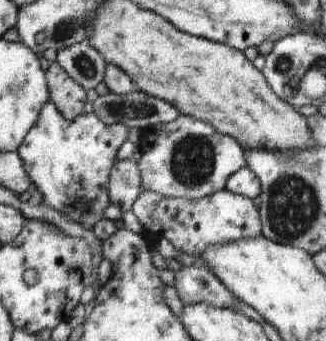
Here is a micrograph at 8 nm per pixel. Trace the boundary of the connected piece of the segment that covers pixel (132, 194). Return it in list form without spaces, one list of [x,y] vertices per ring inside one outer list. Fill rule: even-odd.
[[[119,161],[110,174],[110,199],[121,212],[132,210],[133,203],[142,193],[141,177],[135,162]]]

